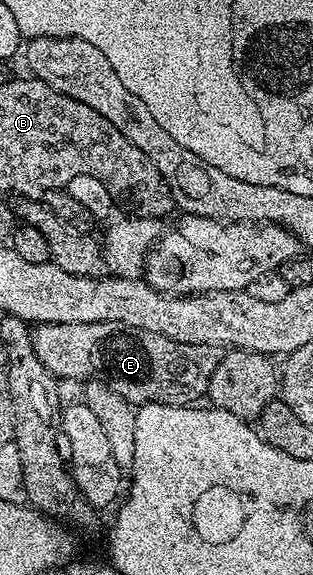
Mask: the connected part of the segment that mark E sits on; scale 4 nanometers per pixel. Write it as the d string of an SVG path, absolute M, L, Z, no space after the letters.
M45 322L34 327L33 341L37 360L41 360L41 364L45 364L45 368L49 373L54 374L56 379L83 378L82 380L91 380L97 376L98 381L112 386L126 402L131 403L136 408L146 406L149 402L169 404L170 406L189 406L198 403L200 401L198 398L201 396L204 397L207 394L211 377L221 357L221 350L218 346L210 346L209 344L181 344L177 340L169 340L169 336L157 336L157 332L145 332L145 328L123 326L120 322L98 322L97 324L57 324L56 322Z

